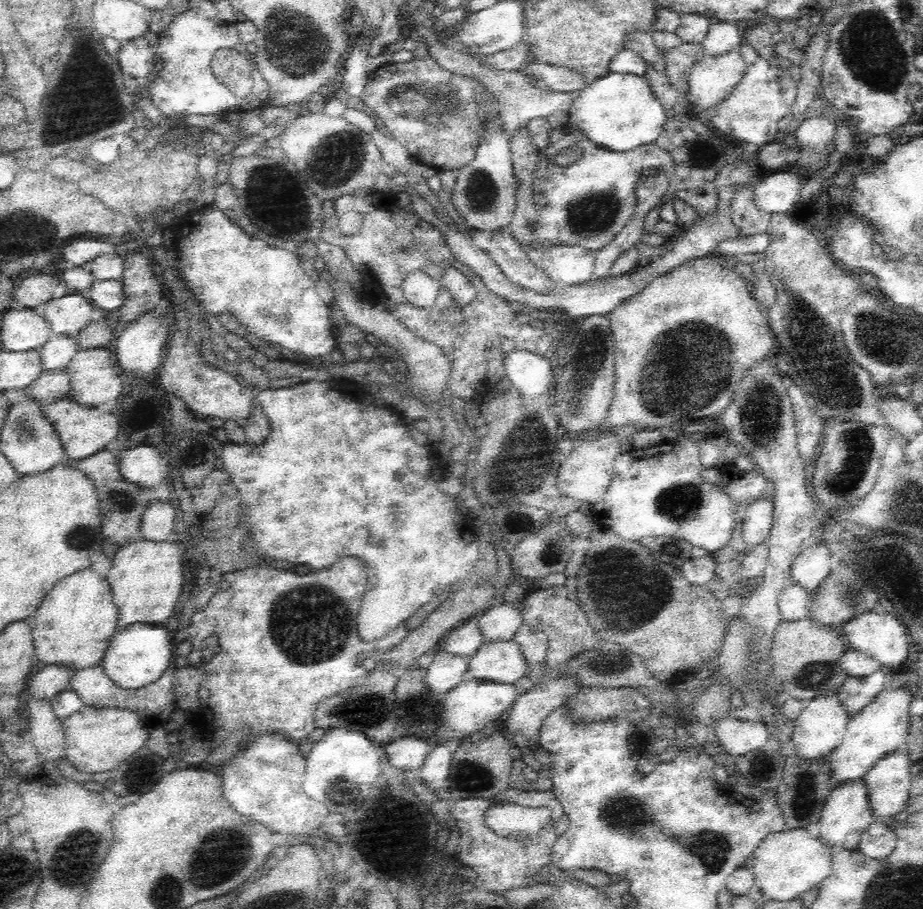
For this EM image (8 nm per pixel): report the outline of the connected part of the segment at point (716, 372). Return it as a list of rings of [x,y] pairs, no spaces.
[[[713,252],[708,256],[695,258],[666,274],[662,274],[658,278],[654,278],[644,290],[623,300],[610,314],[607,314],[612,329],[612,336],[614,337],[614,361],[616,361],[615,384],[611,405],[608,407],[607,413],[601,422],[600,436],[594,442],[580,440],[580,444],[574,446],[574,450],[570,452],[570,456],[566,458],[566,462],[560,466],[558,476],[556,477],[556,486],[560,490],[560,493],[564,494],[564,496],[570,496],[570,498],[576,498],[576,500],[586,500],[586,502],[594,502],[598,498],[603,498],[612,480],[616,456],[621,451],[620,442],[623,441],[619,439],[617,433],[622,426],[633,424],[640,430],[667,429],[671,423],[680,420],[680,418],[708,418],[708,416],[714,416],[714,414],[721,415],[724,409],[732,402],[732,397],[744,373],[755,362],[762,361],[763,358],[776,352],[774,350],[776,338],[770,328],[767,315],[764,315],[762,310],[760,310],[758,301],[754,298],[752,292],[746,288],[746,282],[742,278],[743,276],[738,270],[732,265],[725,263],[723,256]]]

